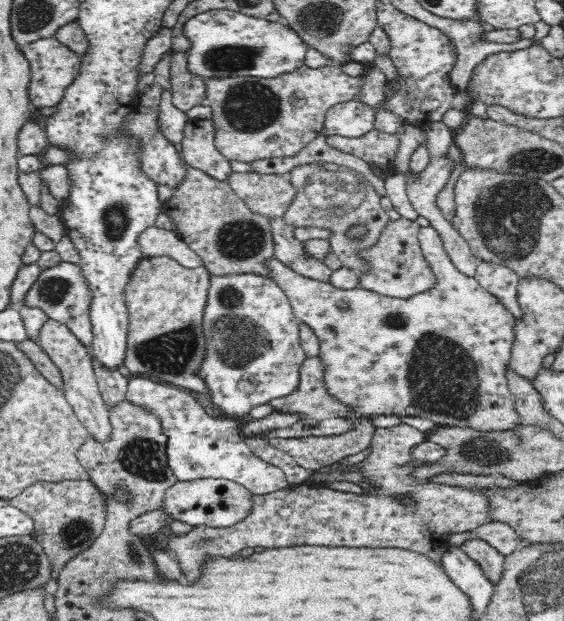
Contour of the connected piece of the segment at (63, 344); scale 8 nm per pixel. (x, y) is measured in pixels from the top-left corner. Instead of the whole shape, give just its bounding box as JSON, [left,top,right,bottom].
[35,318,112,441]

